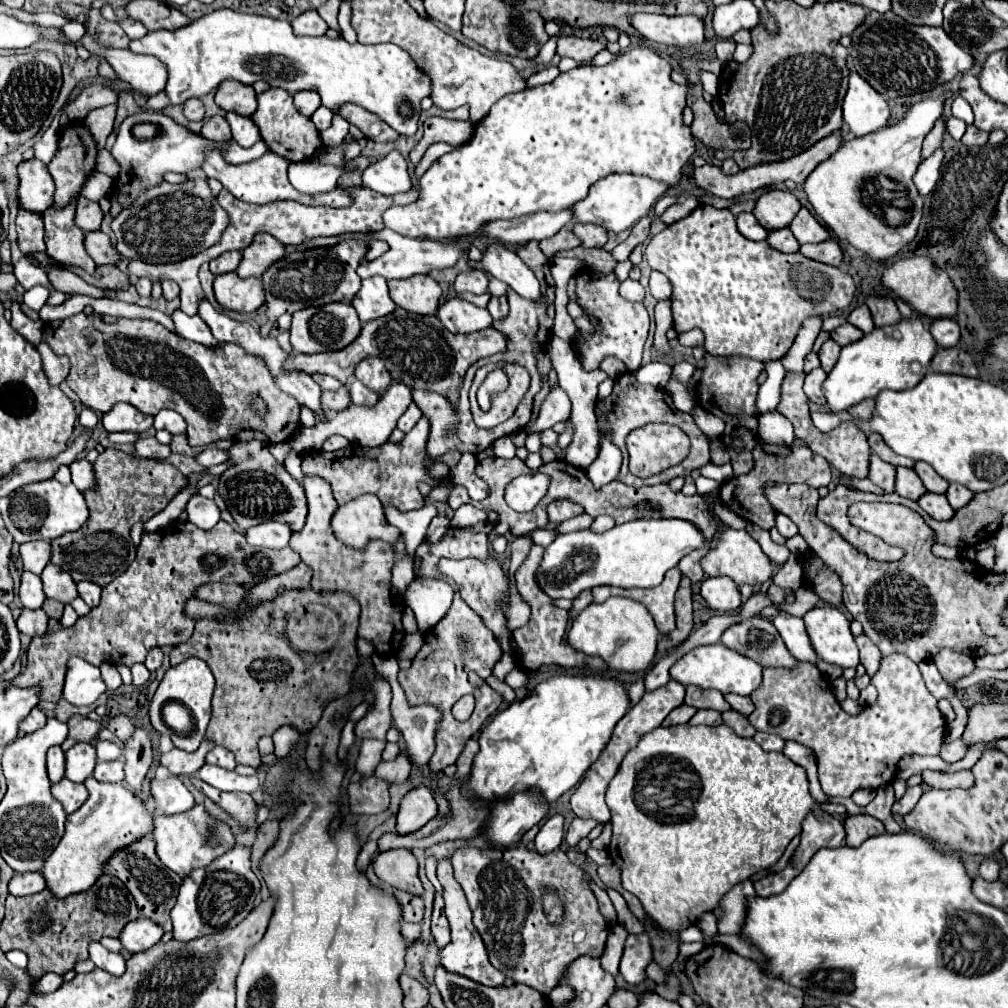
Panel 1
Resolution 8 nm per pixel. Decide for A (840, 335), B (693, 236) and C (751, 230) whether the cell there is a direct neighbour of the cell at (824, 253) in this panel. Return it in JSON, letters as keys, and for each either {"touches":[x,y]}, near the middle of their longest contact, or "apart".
{"A":"apart","B":{"touches":[819,261]},"C":"apart"}

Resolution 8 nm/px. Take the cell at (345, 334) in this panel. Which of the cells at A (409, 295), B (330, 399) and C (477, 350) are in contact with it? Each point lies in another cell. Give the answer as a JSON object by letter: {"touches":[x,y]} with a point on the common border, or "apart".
{"A":"apart","B":"apart","C":{"touches":[330,351]}}

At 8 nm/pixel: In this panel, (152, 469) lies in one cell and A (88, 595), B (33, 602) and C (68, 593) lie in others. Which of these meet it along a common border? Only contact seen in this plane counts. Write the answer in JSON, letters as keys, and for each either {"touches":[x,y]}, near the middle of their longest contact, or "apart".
{"A":{"touches":[91,582]},"B":"apart","C":{"touches":[65,570]}}

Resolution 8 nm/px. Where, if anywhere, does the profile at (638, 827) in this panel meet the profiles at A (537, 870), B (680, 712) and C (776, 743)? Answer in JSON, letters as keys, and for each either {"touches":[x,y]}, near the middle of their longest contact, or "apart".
{"A":"apart","B":{"touches":[675,724]},"C":{"touches":[763,749]}}

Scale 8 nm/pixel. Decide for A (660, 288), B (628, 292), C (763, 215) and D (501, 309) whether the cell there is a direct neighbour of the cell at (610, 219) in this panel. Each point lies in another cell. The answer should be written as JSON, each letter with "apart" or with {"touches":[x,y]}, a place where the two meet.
{"A":"apart","B":"apart","C":"apart","D":"apart"}

